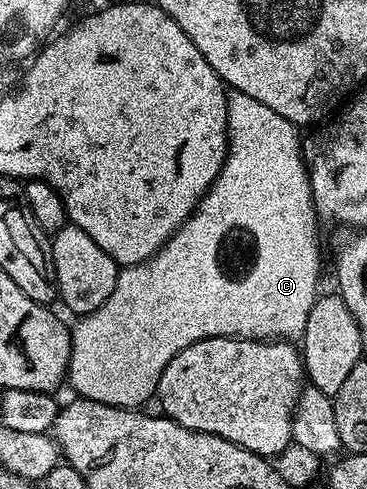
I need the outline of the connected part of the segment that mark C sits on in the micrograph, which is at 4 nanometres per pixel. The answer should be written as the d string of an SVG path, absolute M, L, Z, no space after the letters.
M230 91L228 93L229 101L227 102L227 126L229 127L229 148L225 151L225 161L221 167L220 174L215 178L215 182L209 187L205 197L197 203L197 207L193 212L181 223L172 238L159 249L157 253L149 260L144 260L141 264L130 264L122 267L117 273L117 281L115 282L115 290L111 290L111 298L107 298L107 302L103 302L103 306L99 306L99 310L88 312L86 316L80 317L76 321L77 325L72 325L71 335L69 337L69 367L67 369L67 384L74 388L78 397L86 400L94 400L100 404L107 406L115 406L116 408L128 408L130 410L140 409L141 404L145 404L148 400L154 399L157 383L161 377L161 372L167 366L167 362L171 362L171 358L175 358L175 354L179 354L179 350L183 350L187 346L191 346L195 342L199 342L203 338L215 338L216 336L235 336L238 340L267 340L270 342L293 342L301 338L304 334L304 328L307 326L308 314L319 295L317 289L317 279L321 276L321 248L317 245L317 224L319 225L319 217L317 215L317 208L313 204L313 191L309 185L309 173L307 171L307 160L303 155L303 140L297 137L299 132L298 125L287 122L287 118L283 118L281 114L275 114L275 110L271 110L271 106L263 106L263 102L255 102L255 98L250 98L249 95L242 92Z

